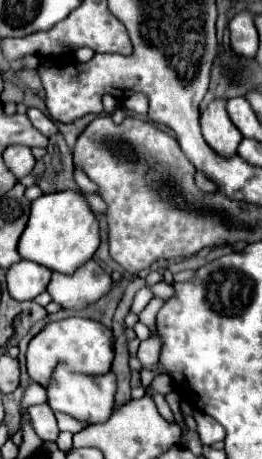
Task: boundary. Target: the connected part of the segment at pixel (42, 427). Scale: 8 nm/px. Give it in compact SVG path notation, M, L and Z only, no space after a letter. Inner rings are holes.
M40 404L40 406L30 406L26 410L26 414L30 416L30 422L36 430L36 434L40 436L40 440L44 442L54 442L58 436L58 426L56 426L56 416L54 412L48 408L48 404Z

